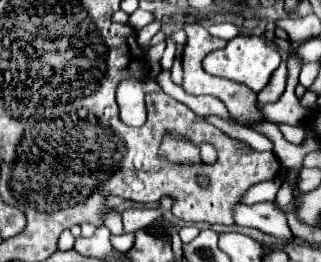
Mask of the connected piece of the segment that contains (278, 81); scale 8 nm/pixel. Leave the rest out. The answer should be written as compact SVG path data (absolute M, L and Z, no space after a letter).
M282 63L282 65L274 71L270 83L258 93L258 105L260 105L260 109L262 109L264 105L268 105L268 103L276 103L276 101L282 97L284 89L286 89L286 75L288 75L288 71L286 71L286 65Z

